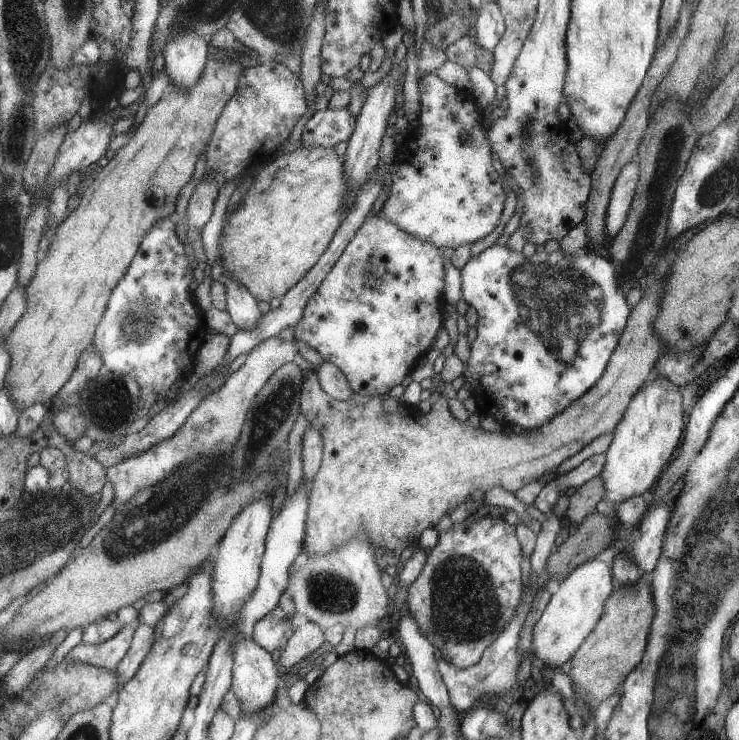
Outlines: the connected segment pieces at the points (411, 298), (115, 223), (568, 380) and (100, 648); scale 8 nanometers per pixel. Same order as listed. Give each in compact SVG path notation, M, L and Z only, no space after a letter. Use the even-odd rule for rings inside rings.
M378 213L364 221L352 242L344 249L328 276L310 296L304 318L294 326L296 341L308 344L324 358L337 366L356 396L362 400L374 394L389 394L390 390L408 376L418 358L430 348L436 330L442 324L444 266L436 245L404 232L399 225Z
M234 52L232 56L234 62L226 62L224 58L208 60L203 76L191 91L171 85L166 94L156 102L156 106L147 110L142 124L128 140L128 144L124 144L114 157L103 163L100 173L81 195L78 208L60 226L48 254L41 260L37 274L27 288L28 312L6 337L8 348L11 348L14 356L6 388L12 389L12 398L18 402L18 410L23 412L36 403L50 402L68 384L83 352L94 342L112 291L134 262L144 235L160 220L168 216L175 217L178 194L190 182L196 160L210 142L215 124L239 87L239 78L245 68L240 62L239 52Z
M607 239L605 245L597 249L593 246L590 247L588 243L586 246L587 251L583 250L579 254L568 254L564 250L558 249L551 254L546 254L546 250L542 250L540 254L536 252L530 257L524 256L522 252L514 252L506 246L494 243L480 254L470 258L463 266L460 270L462 278L461 296L466 304L475 308L477 312L477 336L471 343L470 358L466 362L464 377L465 383L470 386L471 396L476 401L478 414L492 416L506 427L516 424L516 426L524 428L525 431L536 430L543 427L544 424L548 424L564 408L569 407L576 399L586 394L590 388L599 382L604 371L607 370L611 356L619 344L623 328L627 326L628 319L631 316L628 300L619 287L615 264L612 264L608 253L608 241L611 240Z
M136 620L126 623L116 636L100 644L81 642L75 645L66 657L68 660L72 660L72 664L84 662L84 664L115 670L120 660L126 656L138 625Z

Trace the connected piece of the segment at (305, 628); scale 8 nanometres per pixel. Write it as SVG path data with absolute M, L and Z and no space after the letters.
M308 621L295 629L290 638L284 642L286 646L277 653L282 669L287 671L290 666L298 664L302 658L312 654L324 644L322 627L315 622Z

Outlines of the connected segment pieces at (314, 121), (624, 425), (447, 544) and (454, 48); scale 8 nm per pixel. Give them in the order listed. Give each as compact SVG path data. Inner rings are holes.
M348 107L340 110L323 109L316 111L308 120L302 132L300 146L330 148L343 140L348 141L355 132L357 119Z
M654 376L644 390L634 396L622 422L613 431L606 452L606 462L600 478L604 481L604 498L612 504L622 504L632 496L642 496L652 488L662 468L670 462L684 432L684 400L680 388L664 376Z
M484 516L478 522L468 522L465 519L462 522L453 524L446 532L440 532L436 545L430 547L428 554L426 554L426 564L423 564L418 578L409 586L407 594L408 608L410 614L414 616L420 632L424 634L435 649L438 648L440 650L441 656L457 669L471 667L483 658L487 648L492 643L495 643L496 638L504 632L504 628L512 619L512 616L514 616L514 612L520 603L520 596L522 596L522 570L520 570L520 566L522 566L522 546L520 546L520 541L516 540L516 530L514 530L514 527L514 525L506 524L503 518L492 518L492 516Z
M468 35L455 40L446 49L446 53L450 61L456 62L464 68L477 66L489 73L493 65L493 51L483 49L479 44L476 44L474 38L470 38Z

